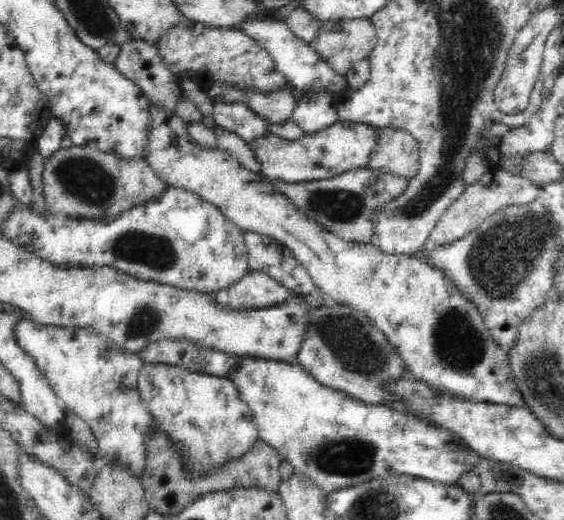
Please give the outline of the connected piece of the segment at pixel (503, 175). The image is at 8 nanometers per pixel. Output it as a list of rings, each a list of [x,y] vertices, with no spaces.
[[[493,166],[487,170],[485,175],[481,176],[479,181],[467,186],[463,193],[445,210],[441,215],[435,229],[429,239],[435,242],[435,245],[445,245],[469,235],[496,211],[509,207],[510,205],[521,205],[533,201],[540,191],[535,182],[515,176],[509,170],[493,170]]]

